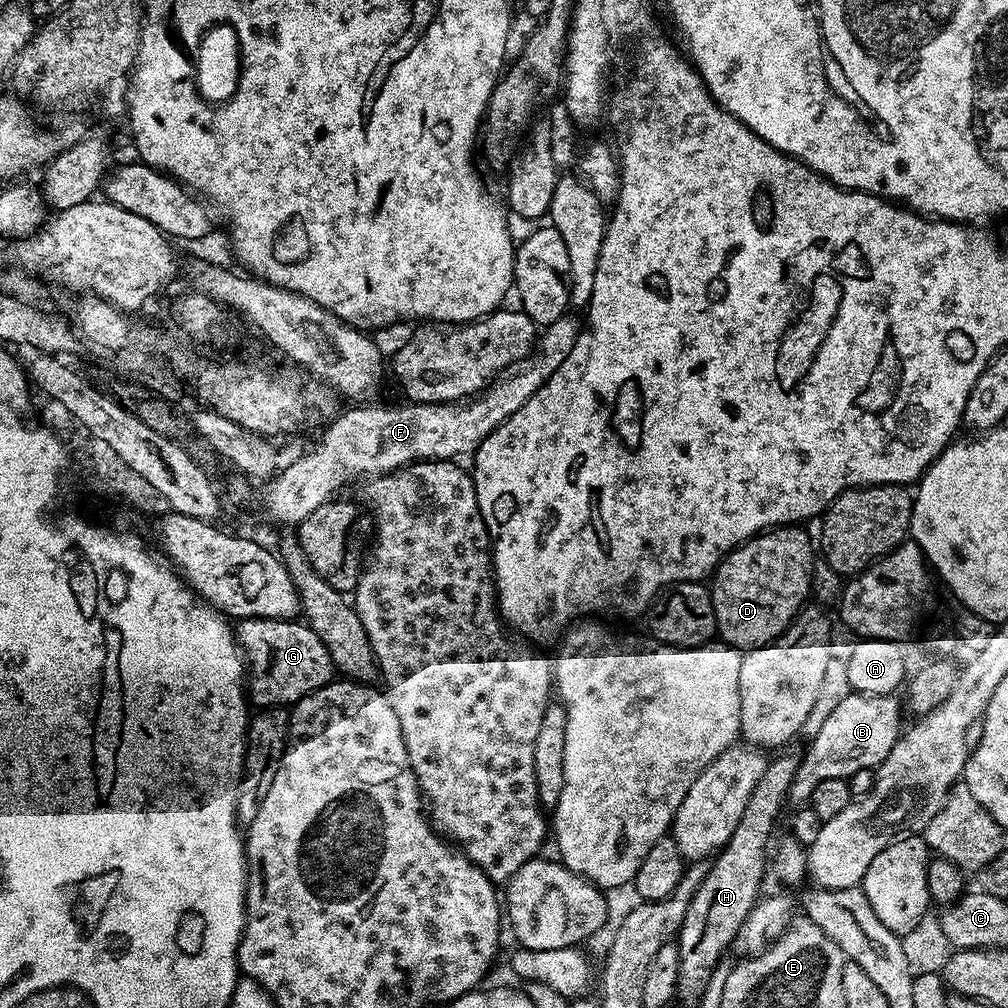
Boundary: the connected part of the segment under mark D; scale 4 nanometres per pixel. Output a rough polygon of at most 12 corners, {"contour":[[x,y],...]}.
{"contour":[[765,530],[710,580],[716,631],[773,643],[805,607],[814,544]]}

